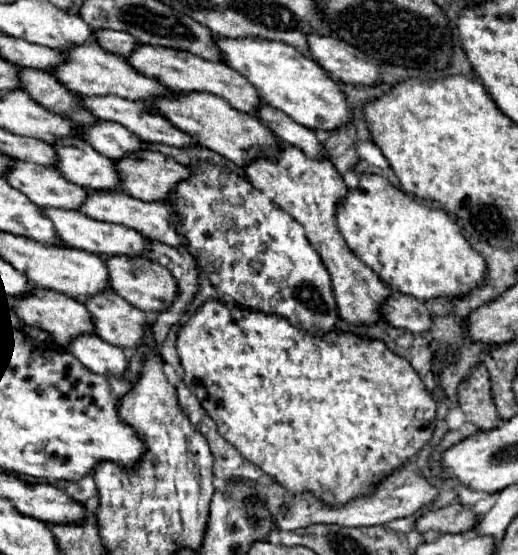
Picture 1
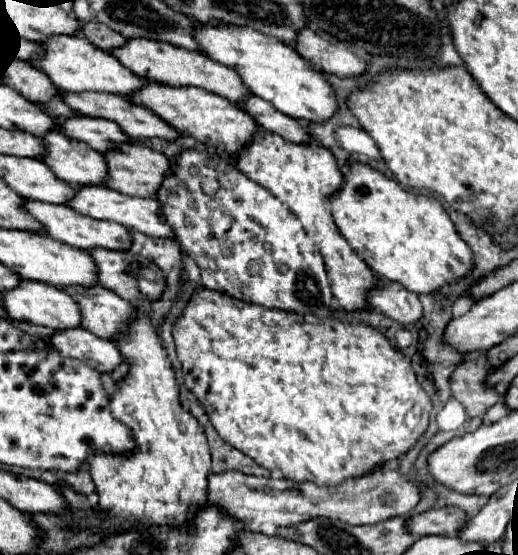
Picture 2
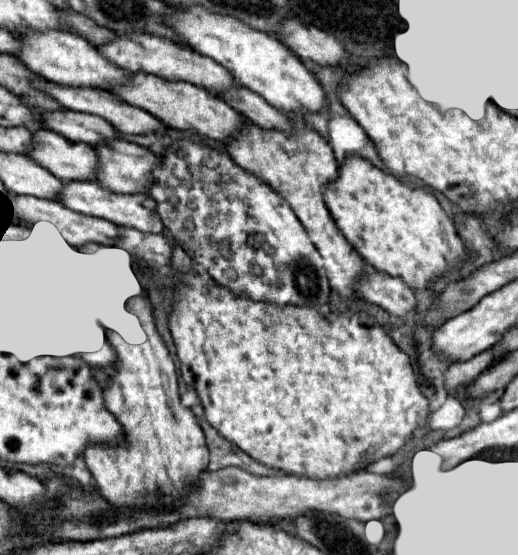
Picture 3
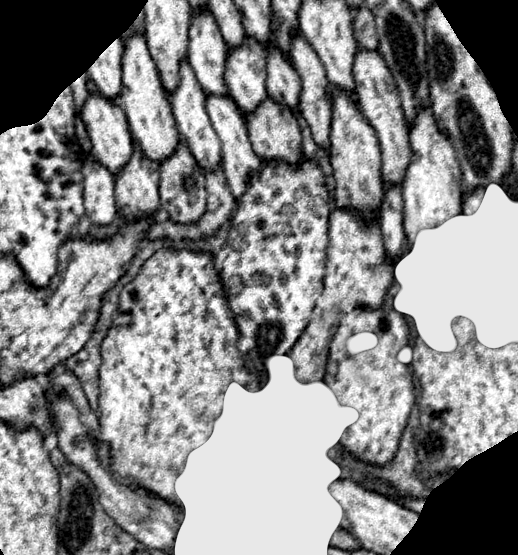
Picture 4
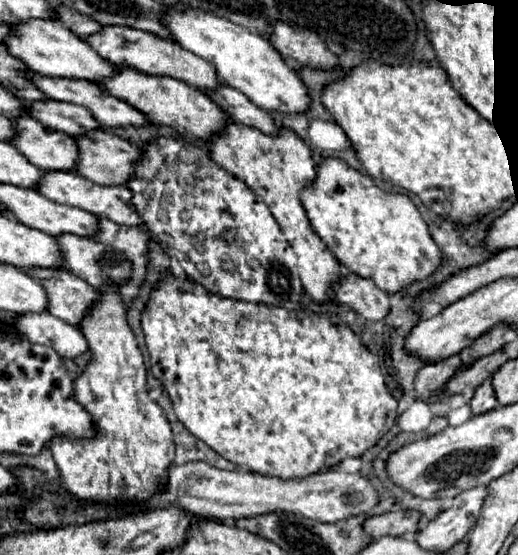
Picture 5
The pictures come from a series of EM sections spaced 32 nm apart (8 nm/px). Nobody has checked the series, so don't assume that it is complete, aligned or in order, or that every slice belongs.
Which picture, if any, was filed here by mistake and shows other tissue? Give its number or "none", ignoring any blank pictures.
none

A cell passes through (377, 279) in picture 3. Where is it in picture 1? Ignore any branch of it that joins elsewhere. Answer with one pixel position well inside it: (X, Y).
(402, 311)

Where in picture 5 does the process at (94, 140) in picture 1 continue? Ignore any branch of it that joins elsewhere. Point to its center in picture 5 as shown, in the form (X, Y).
(74, 121)

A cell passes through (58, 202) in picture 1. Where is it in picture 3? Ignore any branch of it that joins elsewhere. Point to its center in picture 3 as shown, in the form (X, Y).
(21, 175)

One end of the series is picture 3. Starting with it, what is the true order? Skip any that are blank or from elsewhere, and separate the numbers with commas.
3, 5, 2, 4, 1

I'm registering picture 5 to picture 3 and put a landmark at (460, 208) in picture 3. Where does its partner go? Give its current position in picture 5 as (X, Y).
(435, 211)

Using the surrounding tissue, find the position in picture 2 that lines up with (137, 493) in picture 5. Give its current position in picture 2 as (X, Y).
(173, 501)

